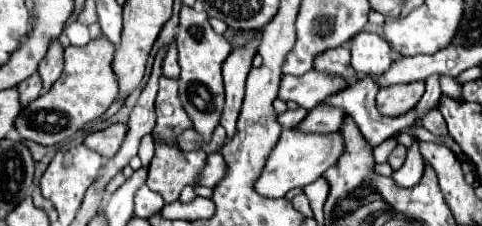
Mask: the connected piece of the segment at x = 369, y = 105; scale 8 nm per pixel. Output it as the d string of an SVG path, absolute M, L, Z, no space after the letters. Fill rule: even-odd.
M365 77L365 79L359 79L353 87L339 91L337 95L329 95L329 99L325 99L321 105L341 107L341 109L349 111L349 115L357 123L359 131L363 133L363 137L369 141L371 147L375 147L381 141L385 141L387 137L393 137L401 129L413 125L413 119L415 119L413 111L409 111L401 117L381 115L375 103L377 91L379 91L377 83L373 83L373 79L369 79L369 77Z

